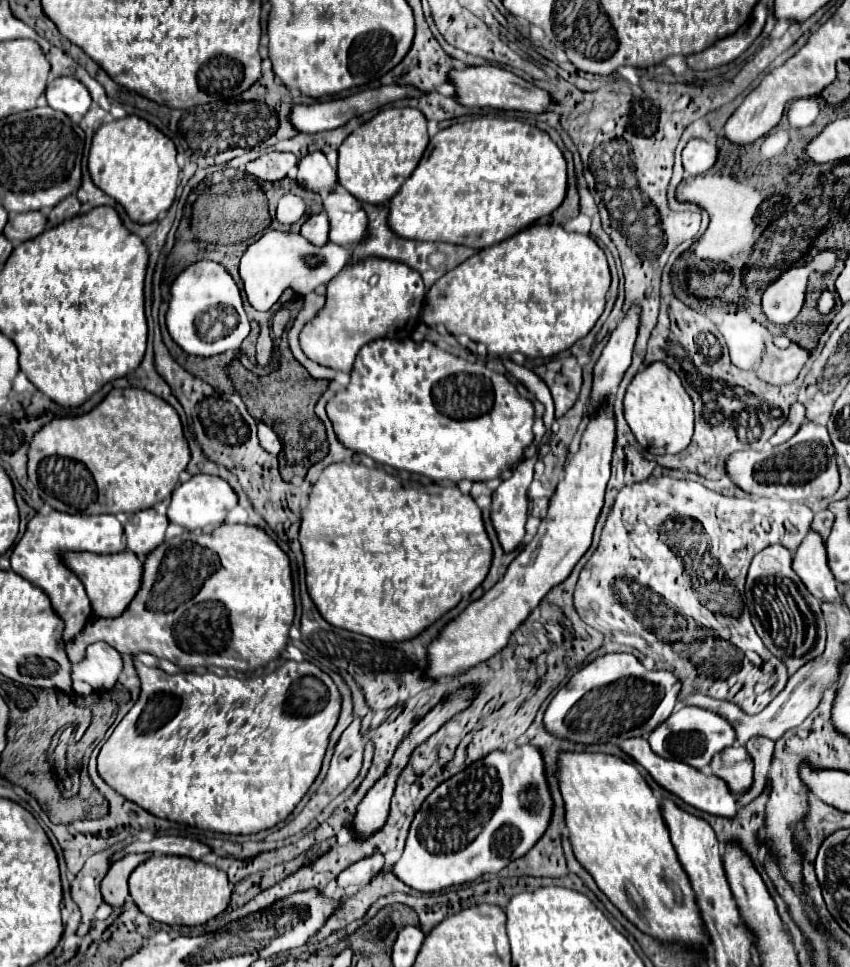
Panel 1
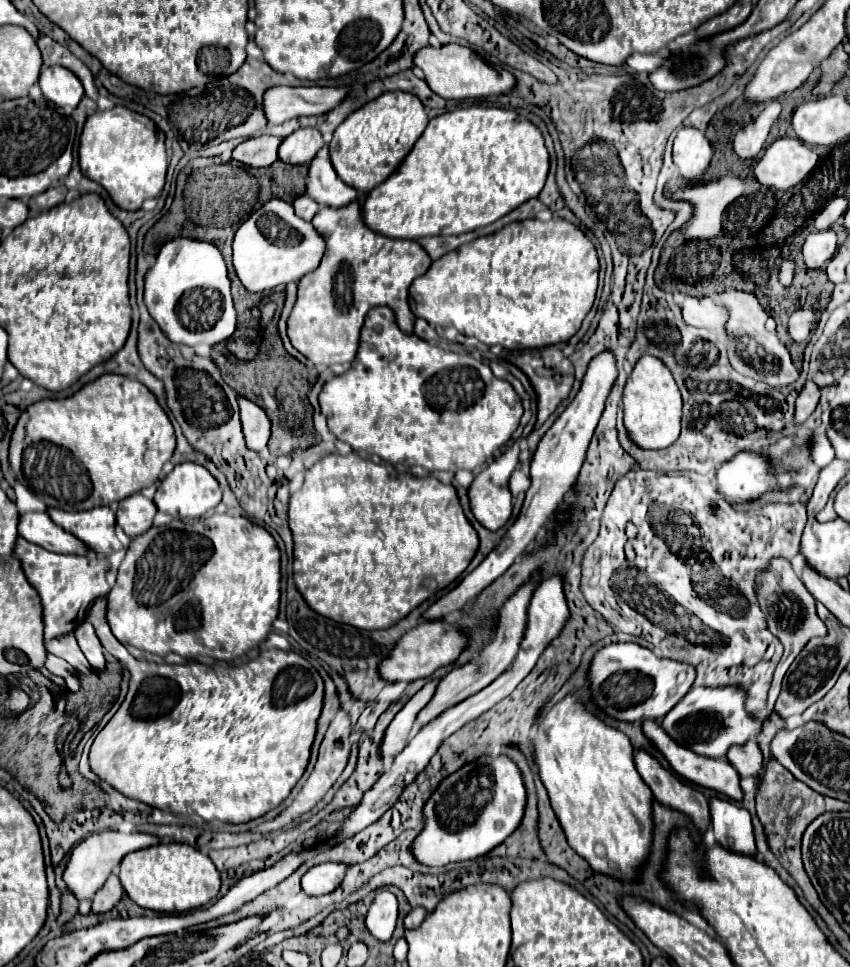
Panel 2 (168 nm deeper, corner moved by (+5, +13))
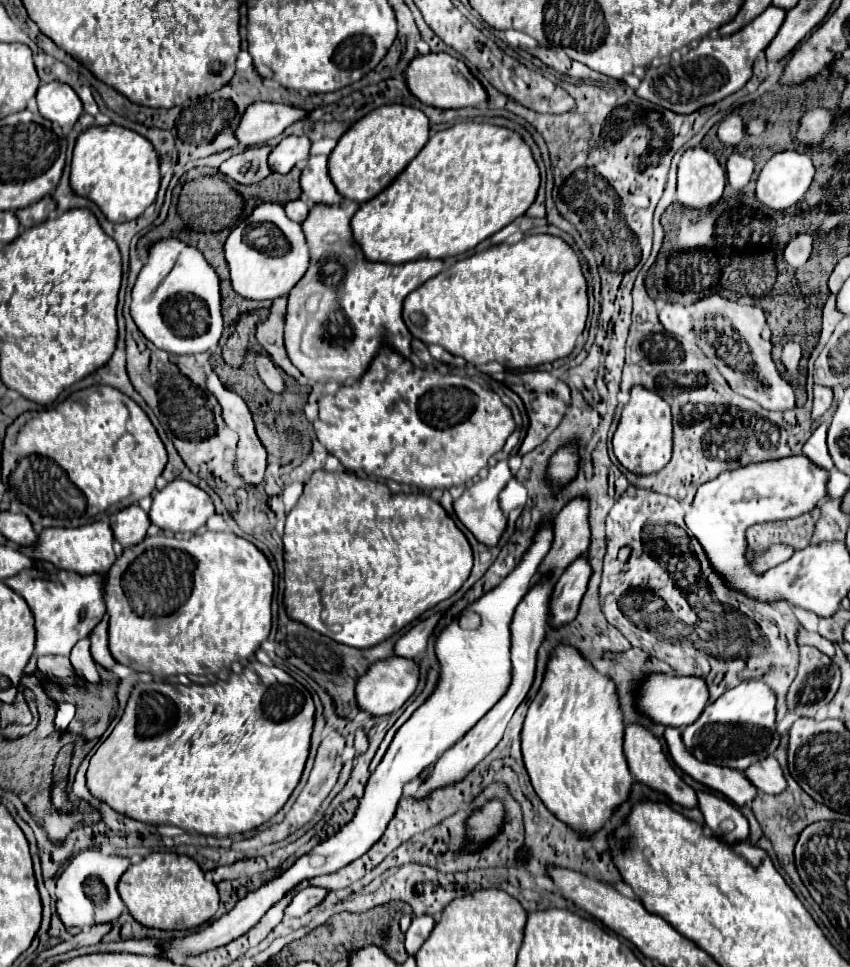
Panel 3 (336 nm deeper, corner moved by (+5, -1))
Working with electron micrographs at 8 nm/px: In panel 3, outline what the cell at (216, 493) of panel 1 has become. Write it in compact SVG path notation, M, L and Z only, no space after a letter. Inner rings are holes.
M174 480L154 494L150 522L170 532L196 532L214 514L210 496L186 480Z

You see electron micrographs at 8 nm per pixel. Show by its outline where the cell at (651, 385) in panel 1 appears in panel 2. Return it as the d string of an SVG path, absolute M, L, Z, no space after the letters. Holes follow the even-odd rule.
M644 354L636 362L632 374L626 380L622 402L624 402L624 426L630 438L640 448L660 450L668 448L678 440L680 418L682 418L682 396L674 382L672 372L668 372L668 366L662 360Z

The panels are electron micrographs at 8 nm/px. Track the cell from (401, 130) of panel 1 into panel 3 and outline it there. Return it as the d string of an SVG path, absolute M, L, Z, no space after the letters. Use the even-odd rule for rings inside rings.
M388 104L388 106L380 106L372 112L368 112L364 118L360 118L358 122L354 122L338 140L338 146L332 150L330 164L328 164L328 172L330 178L336 186L336 190L346 198L346 200L354 200L358 204L372 200L376 194L380 194L412 160L414 156L424 148L424 144L428 142L428 132L430 132L430 122L426 118L424 112L420 112L418 108L412 106L404 106L404 104Z

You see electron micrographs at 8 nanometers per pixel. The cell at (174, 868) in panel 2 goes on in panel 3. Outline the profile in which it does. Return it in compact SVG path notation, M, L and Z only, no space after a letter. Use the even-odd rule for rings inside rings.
M150 854L130 866L118 882L118 892L134 920L158 930L190 930L208 922L218 910L218 888L200 866L180 854Z

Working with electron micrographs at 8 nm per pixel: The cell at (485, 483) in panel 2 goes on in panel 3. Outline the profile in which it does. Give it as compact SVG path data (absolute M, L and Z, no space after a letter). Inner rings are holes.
M500 460L494 466L488 468L488 476L484 480L476 480L472 486L468 486L464 490L464 494L460 498L454 500L454 512L458 516L458 520L474 534L474 538L486 546L496 546L504 528L506 528L506 516L498 506L498 494L502 492L502 488L508 484L508 480L512 478L508 462Z

